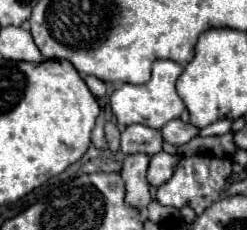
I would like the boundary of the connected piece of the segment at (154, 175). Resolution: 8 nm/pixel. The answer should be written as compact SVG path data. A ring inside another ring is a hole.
M164 151L152 155L148 163L148 183L154 187L160 187L162 183L166 183L174 173L176 163L178 163L176 155L168 155Z

